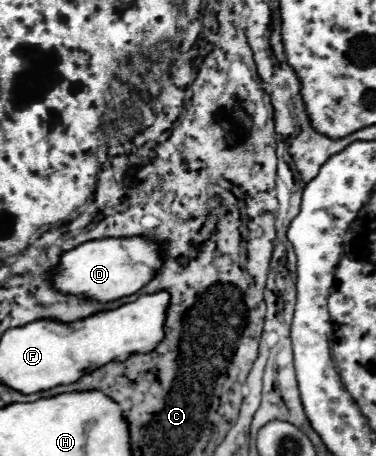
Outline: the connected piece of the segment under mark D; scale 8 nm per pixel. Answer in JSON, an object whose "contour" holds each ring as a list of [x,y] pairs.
{"contour":[[[102,238],[84,242],[68,252],[62,252],[54,272],[50,274],[52,288],[64,296],[92,298],[96,302],[114,302],[136,294],[160,268],[160,246],[146,238]]]}

